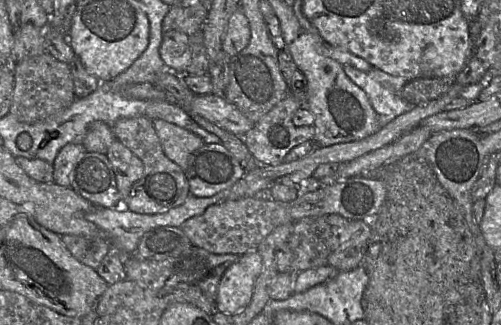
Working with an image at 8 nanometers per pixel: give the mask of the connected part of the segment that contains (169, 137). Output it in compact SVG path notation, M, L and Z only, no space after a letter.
M162 119L153 123L166 156L186 171L190 156L205 143L203 138Z

